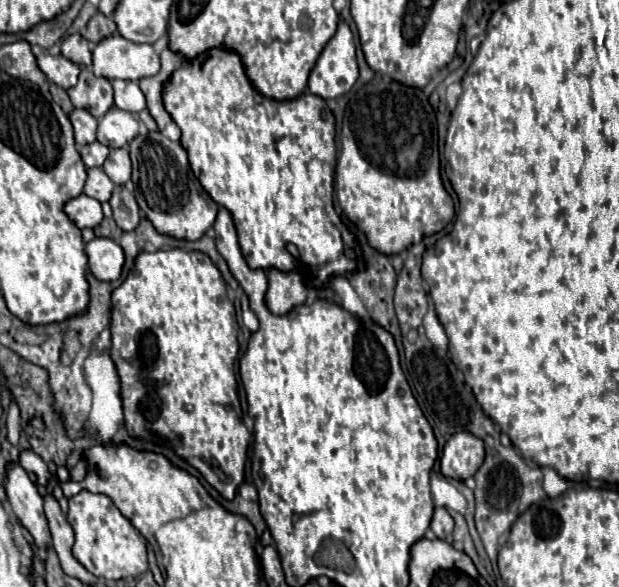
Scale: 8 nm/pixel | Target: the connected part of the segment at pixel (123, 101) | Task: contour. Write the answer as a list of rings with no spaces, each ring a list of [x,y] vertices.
[[[113,80],[115,90],[115,106],[127,112],[141,112],[145,108],[145,94],[141,92],[139,84],[133,80]]]

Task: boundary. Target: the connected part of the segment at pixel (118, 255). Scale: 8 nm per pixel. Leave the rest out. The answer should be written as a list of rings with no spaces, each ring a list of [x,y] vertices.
[[[93,238],[85,244],[89,270],[97,280],[117,280],[125,262],[121,246],[111,238]]]

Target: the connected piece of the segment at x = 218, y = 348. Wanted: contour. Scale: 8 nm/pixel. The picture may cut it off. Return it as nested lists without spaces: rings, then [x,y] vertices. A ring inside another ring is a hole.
[[[195,250],[139,252],[125,282],[113,290],[111,302],[111,356],[121,378],[127,432],[135,438],[151,438],[151,434],[167,438],[181,458],[193,464],[221,496],[231,500],[243,482],[251,432],[241,420],[243,412],[237,396],[235,358],[239,352],[239,326],[221,272],[207,254]],[[187,404],[193,406],[191,414],[183,410]]]

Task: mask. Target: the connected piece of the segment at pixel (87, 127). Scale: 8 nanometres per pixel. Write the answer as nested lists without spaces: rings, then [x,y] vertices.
[[[75,108],[75,110],[69,114],[69,120],[71,120],[73,128],[75,128],[75,142],[77,142],[79,146],[95,142],[97,120],[95,120],[89,112],[85,112],[85,110],[81,110],[81,108]]]

